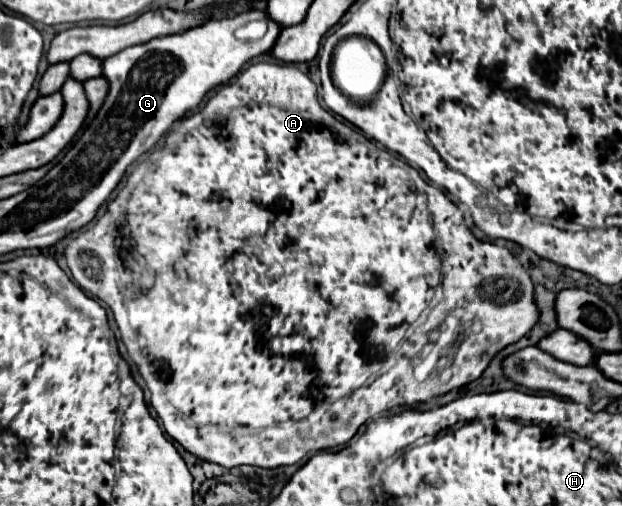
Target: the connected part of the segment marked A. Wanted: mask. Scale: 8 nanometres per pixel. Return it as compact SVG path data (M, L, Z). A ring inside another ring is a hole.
M252 64L220 88L222 90L218 90L202 110L184 118L178 128L168 134L164 148L156 150L150 158L138 164L122 192L118 192L118 196L108 204L110 210L96 222L94 228L76 236L64 252L78 286L88 290L112 310L130 361L140 370L152 394L150 404L158 412L164 430L188 452L226 468L242 464L260 468L296 464L308 452L346 444L360 424L372 420L388 408L432 400L448 390L476 380L498 350L520 340L536 324L538 308L534 304L532 278L522 264L506 248L474 238L462 220L462 212L442 194L440 188L424 182L412 166L366 140L354 126L338 120L328 110L322 110L316 98L316 84L304 72L280 64ZM120 198L126 198L126 204L118 204ZM430 206L442 206L442 212L448 210L450 216L456 216L456 230L450 230L450 216L442 216L440 210L432 216ZM432 288L434 297L423 328L416 328L402 342L396 364L386 374L380 374L384 358L396 350L408 324L412 324L428 306ZM358 410L368 410L368 414L354 420Z

